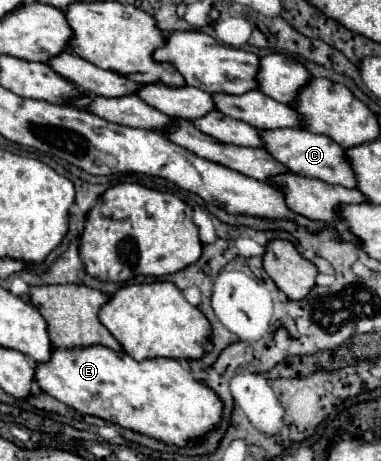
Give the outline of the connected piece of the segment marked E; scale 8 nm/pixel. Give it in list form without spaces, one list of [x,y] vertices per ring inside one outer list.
[[[104,345],[72,347],[72,349],[54,347],[46,363],[36,363],[34,379],[44,393],[56,397],[58,401],[66,403],[68,407],[80,413],[102,417],[110,423],[138,431],[142,435],[154,437],[170,445],[186,445],[188,441],[196,441],[198,437],[202,437],[206,431],[214,427],[214,423],[220,419],[222,413],[222,401],[216,397],[212,389],[208,389],[204,383],[196,381],[190,375],[190,369],[184,361],[166,359],[166,357],[134,361],[128,353],[112,351]]]

